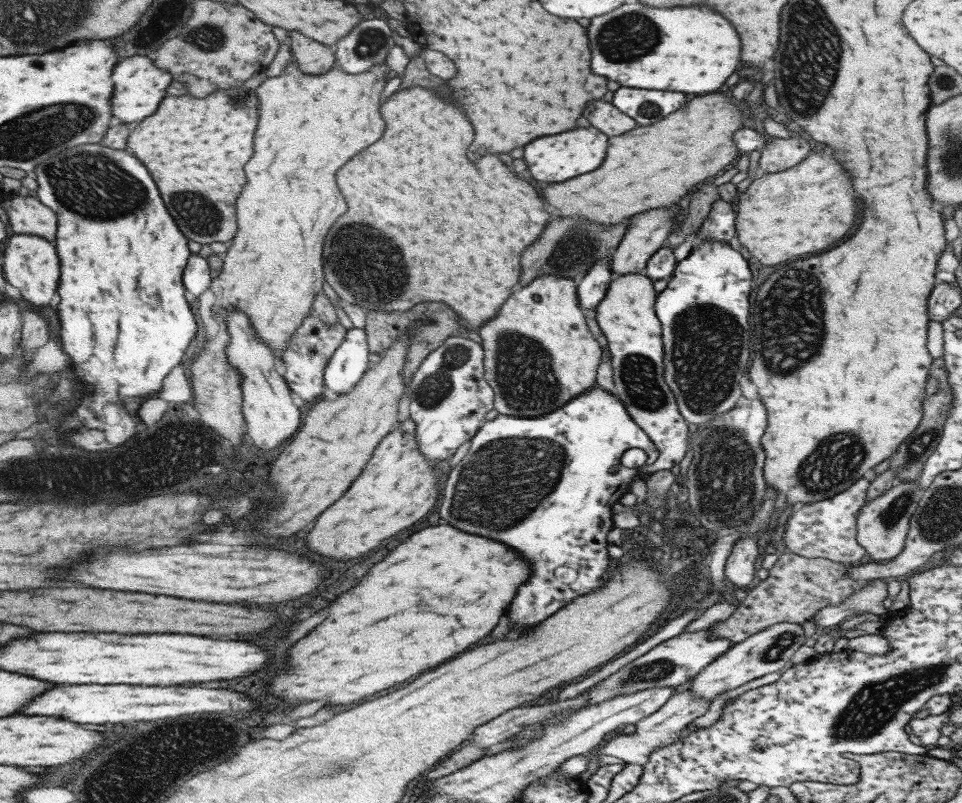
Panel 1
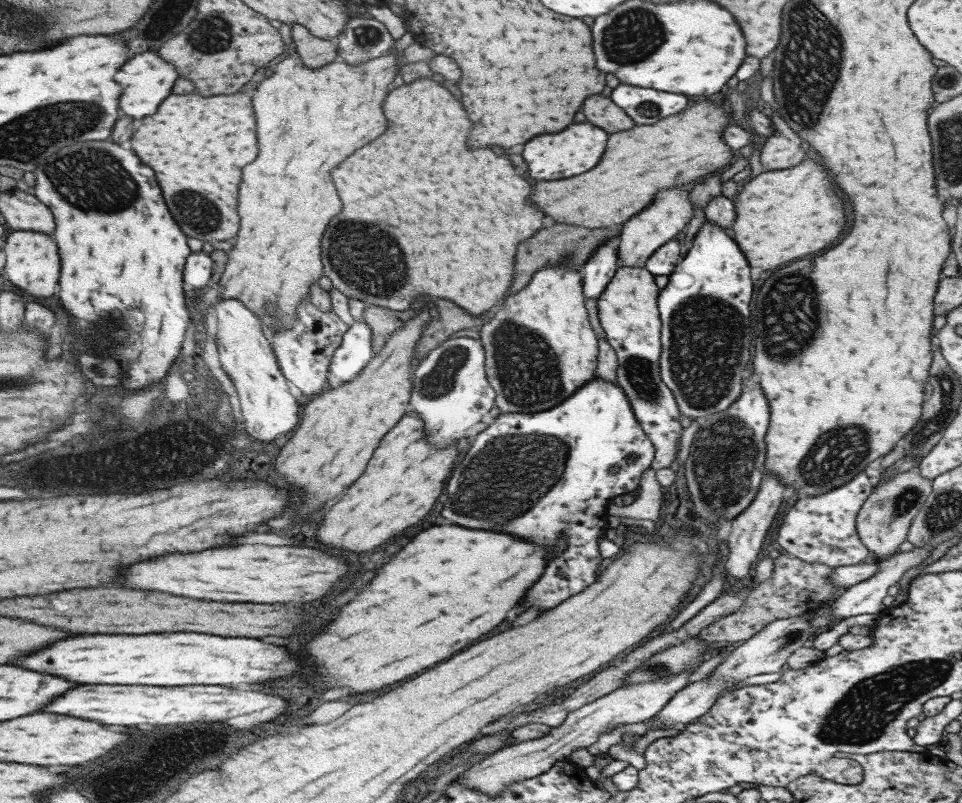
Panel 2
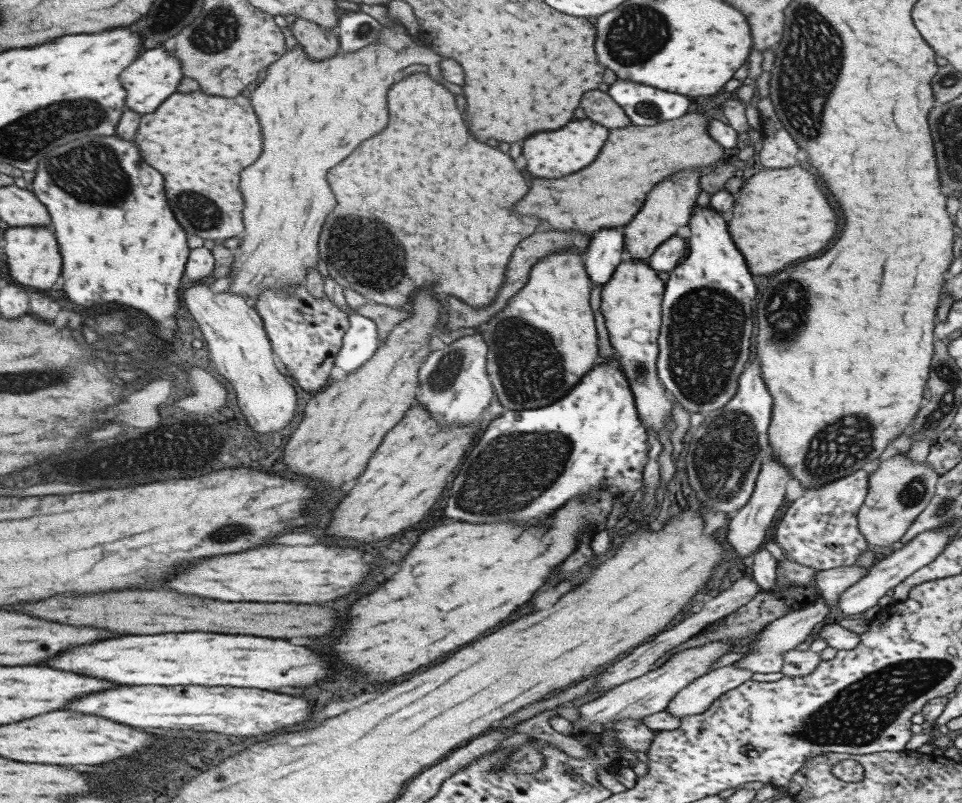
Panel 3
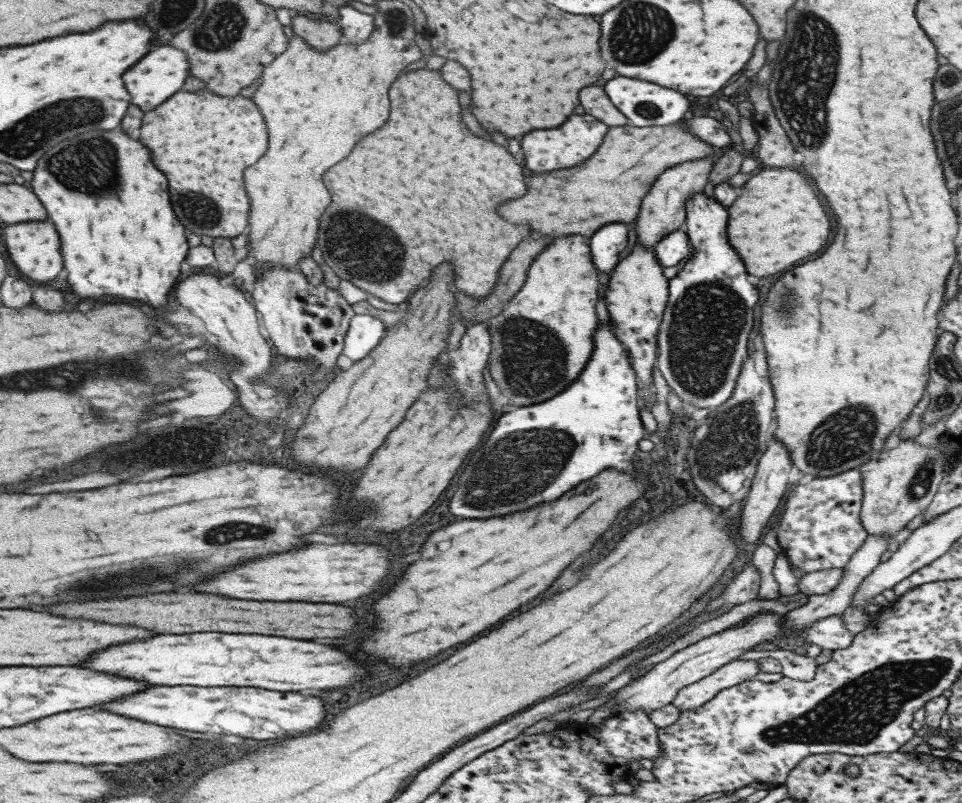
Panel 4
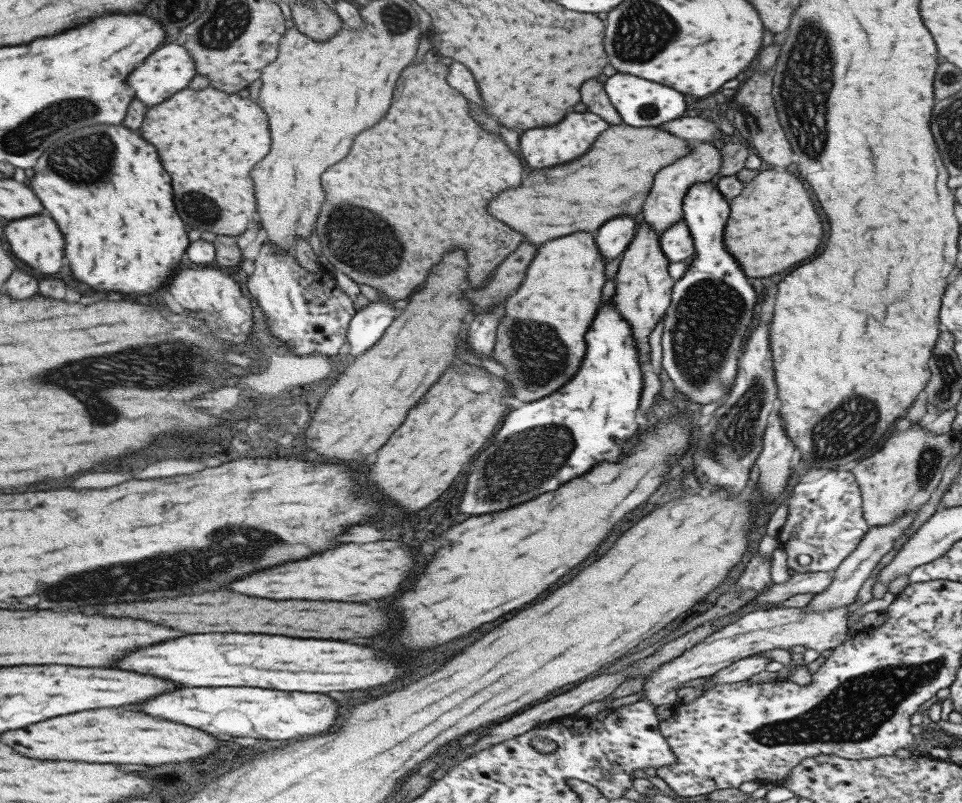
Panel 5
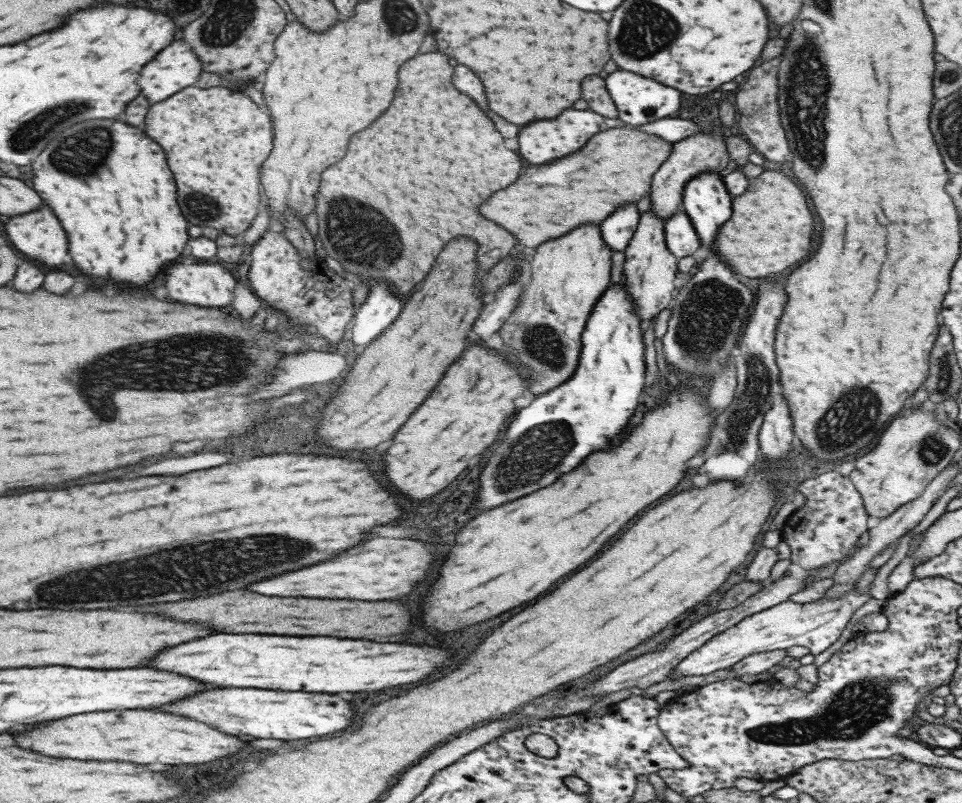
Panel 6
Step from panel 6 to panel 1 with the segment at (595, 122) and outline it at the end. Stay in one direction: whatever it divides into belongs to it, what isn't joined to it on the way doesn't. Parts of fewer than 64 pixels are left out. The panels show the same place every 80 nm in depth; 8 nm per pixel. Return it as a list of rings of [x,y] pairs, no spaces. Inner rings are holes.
[[[573,128],[569,132],[553,134],[553,136],[543,136],[535,138],[523,148],[523,160],[527,164],[527,170],[533,180],[539,182],[563,182],[579,176],[583,172],[595,170],[605,156],[605,146],[607,146],[607,136],[601,134],[599,130],[589,128]]]

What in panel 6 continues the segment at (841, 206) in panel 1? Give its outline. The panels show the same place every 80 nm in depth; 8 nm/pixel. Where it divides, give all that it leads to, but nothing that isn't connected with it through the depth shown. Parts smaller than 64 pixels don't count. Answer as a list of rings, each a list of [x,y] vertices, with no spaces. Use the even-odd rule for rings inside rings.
[[[765,170],[749,180],[745,194],[731,200],[731,218],[717,230],[713,250],[737,274],[763,278],[795,264],[809,254],[813,240],[813,218],[803,192],[781,172]]]

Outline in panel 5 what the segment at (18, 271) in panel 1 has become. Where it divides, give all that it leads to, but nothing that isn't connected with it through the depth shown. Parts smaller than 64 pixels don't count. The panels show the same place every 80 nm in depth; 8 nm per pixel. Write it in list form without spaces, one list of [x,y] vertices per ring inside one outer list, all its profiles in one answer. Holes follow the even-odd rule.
[[[33,216],[25,220],[15,220],[7,226],[5,234],[9,244],[13,246],[13,252],[35,272],[53,276],[61,272],[61,268],[65,266],[65,236],[51,216]]]

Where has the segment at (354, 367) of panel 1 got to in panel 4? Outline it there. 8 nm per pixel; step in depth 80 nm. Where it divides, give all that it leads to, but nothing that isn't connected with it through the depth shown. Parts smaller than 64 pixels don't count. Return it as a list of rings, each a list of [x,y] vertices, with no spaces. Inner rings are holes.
[[[354,314],[349,319],[340,354],[347,357],[351,361],[351,364],[359,362],[361,358],[367,357],[367,354],[370,354],[370,350],[373,350],[379,344],[383,335],[384,322],[381,322],[381,319],[372,317],[371,315]]]

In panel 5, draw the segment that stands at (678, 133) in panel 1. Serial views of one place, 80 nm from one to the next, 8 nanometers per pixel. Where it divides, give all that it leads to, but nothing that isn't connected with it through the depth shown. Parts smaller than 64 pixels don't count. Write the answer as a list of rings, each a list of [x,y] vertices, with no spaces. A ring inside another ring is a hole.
[[[625,124],[609,126],[581,158],[565,162],[563,166],[531,170],[521,180],[521,186],[499,192],[493,202],[487,204],[487,212],[511,230],[521,232],[531,244],[560,239],[579,230],[593,235],[607,218],[613,218],[613,214],[637,217],[641,210],[639,204],[643,204],[645,192],[649,192],[653,174],[675,158],[681,158],[681,154],[686,155],[690,144],[689,139],[675,138],[657,128],[633,128],[633,125]],[[545,174],[549,176],[545,178]],[[581,198],[585,206],[581,206]]]

